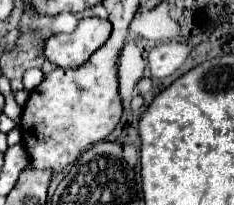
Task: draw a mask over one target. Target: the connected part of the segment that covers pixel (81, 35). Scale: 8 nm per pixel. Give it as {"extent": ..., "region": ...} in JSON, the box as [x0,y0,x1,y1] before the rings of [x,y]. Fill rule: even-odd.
{"extent":[46,18,112,68],"region":[[[82,18],[72,34],[54,34],[46,40],[46,58],[60,68],[78,68],[108,40],[112,24],[100,18]]]}

